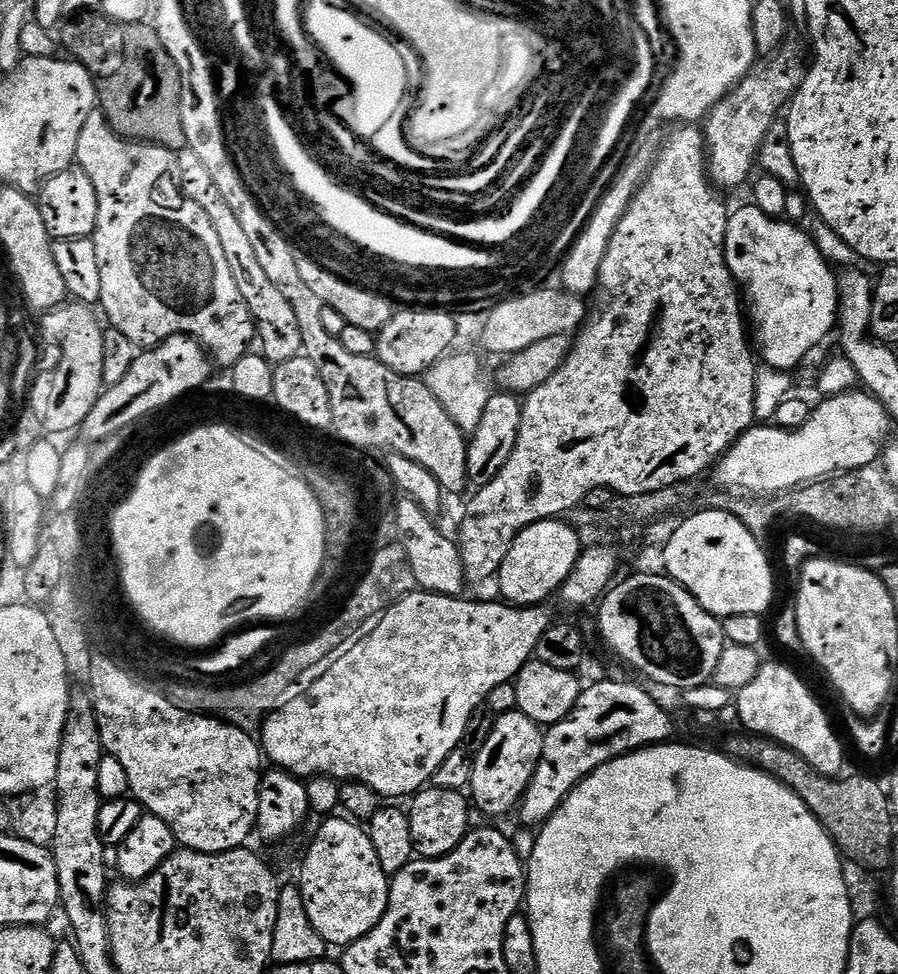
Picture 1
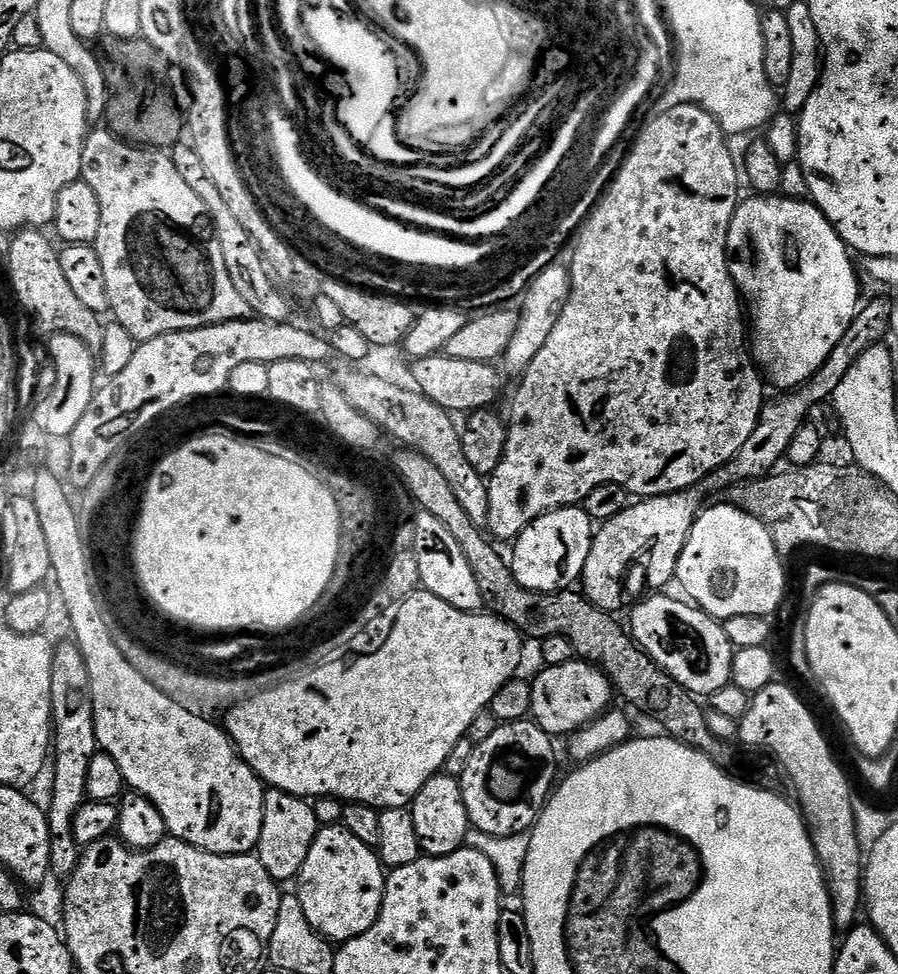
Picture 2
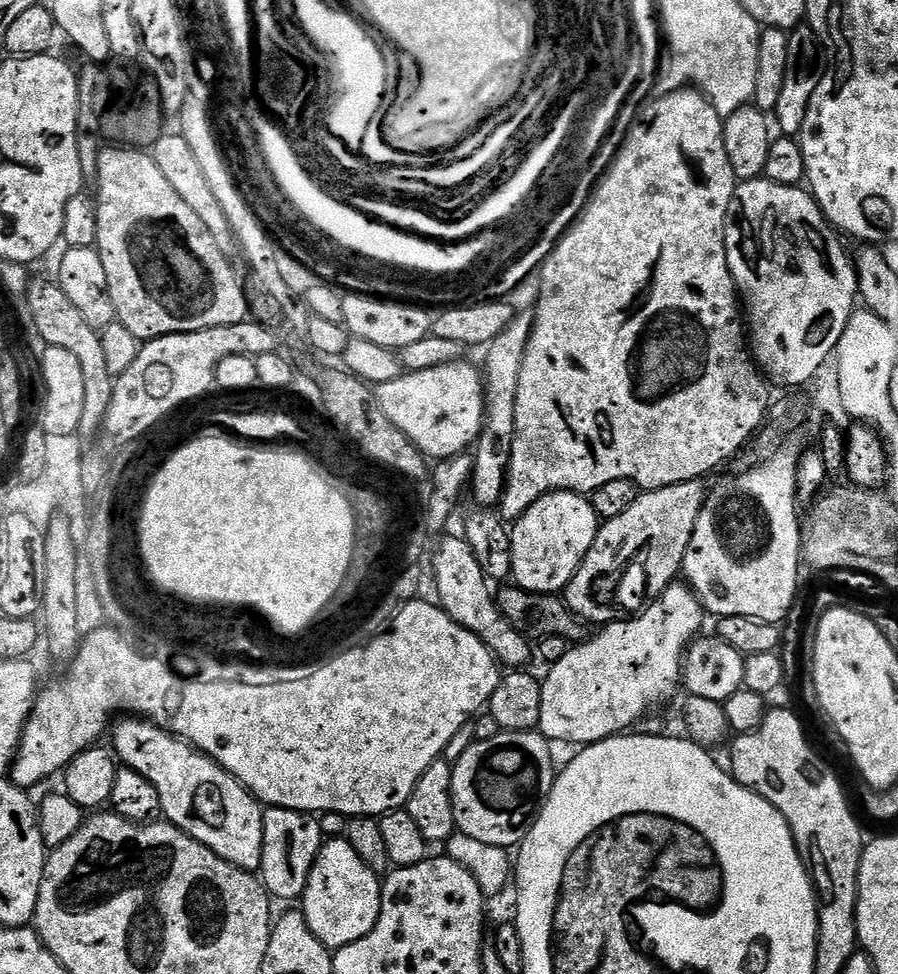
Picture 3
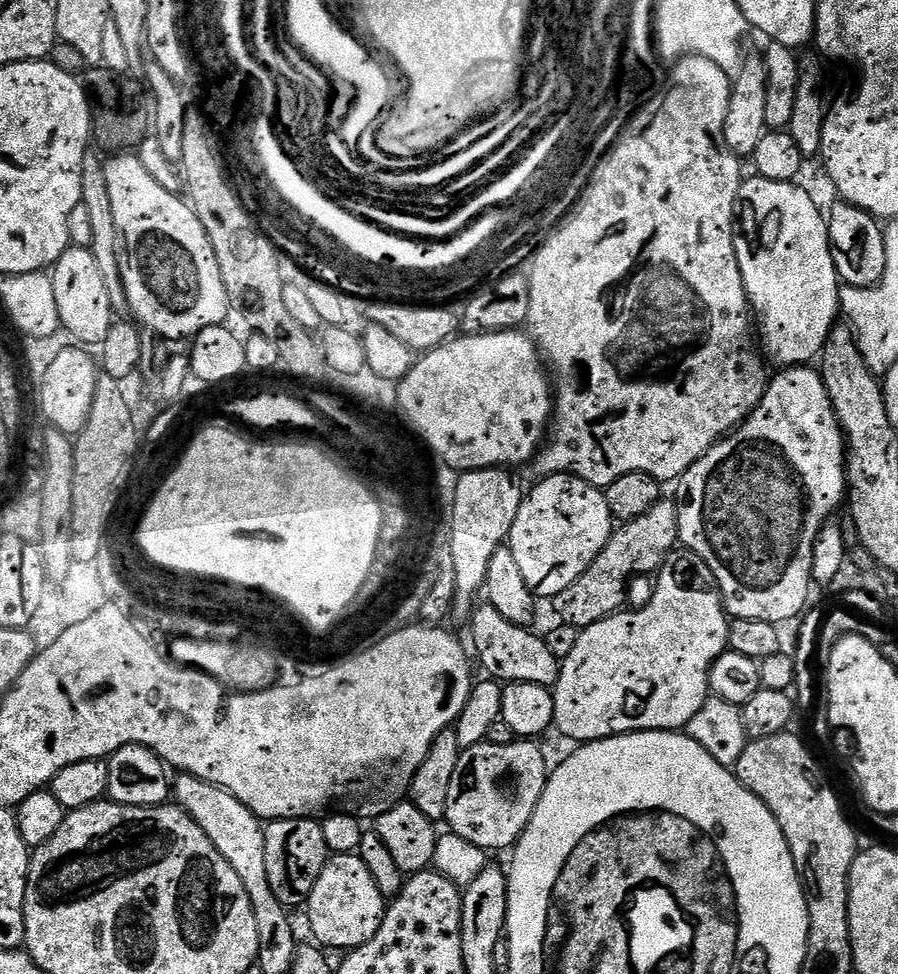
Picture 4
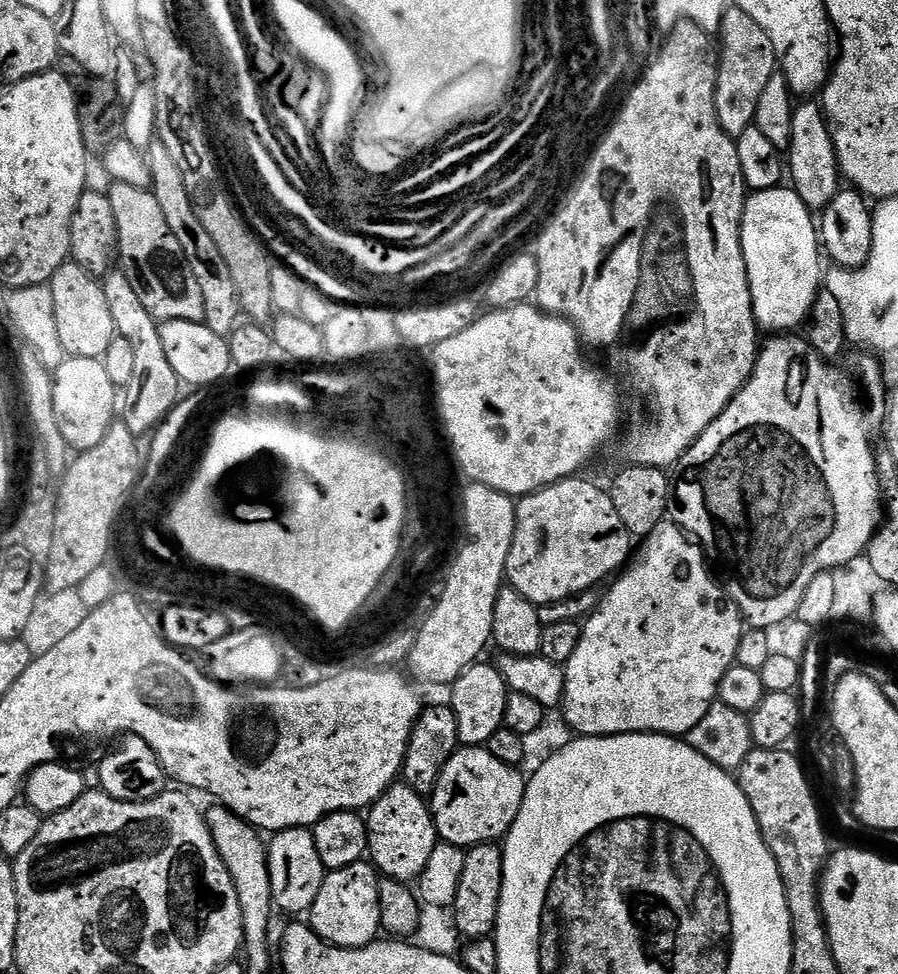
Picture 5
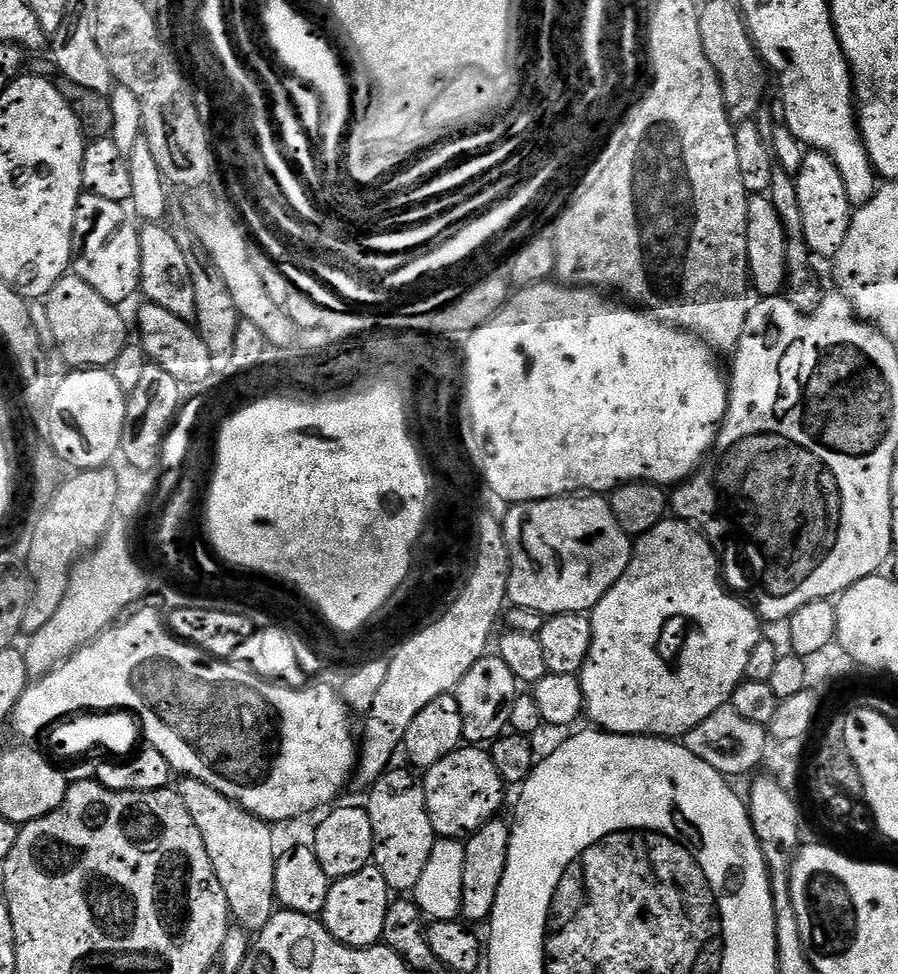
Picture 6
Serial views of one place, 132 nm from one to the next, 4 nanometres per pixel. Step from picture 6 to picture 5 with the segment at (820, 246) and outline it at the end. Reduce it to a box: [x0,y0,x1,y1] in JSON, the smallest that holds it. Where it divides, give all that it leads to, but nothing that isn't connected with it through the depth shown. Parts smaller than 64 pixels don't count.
[786,98,842,210]

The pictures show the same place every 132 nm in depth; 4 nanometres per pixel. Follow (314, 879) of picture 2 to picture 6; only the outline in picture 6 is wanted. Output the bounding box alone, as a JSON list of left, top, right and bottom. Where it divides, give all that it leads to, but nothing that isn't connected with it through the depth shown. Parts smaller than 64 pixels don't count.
[322,866,390,948]

